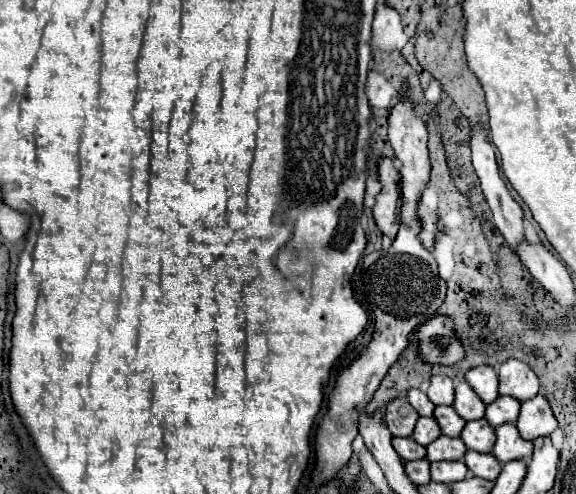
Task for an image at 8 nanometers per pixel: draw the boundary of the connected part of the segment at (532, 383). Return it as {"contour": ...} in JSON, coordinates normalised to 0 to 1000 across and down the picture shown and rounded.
{"contour":[[[878,729],[865,745],[865,798],[889,802],[899,814],[913,814],[934,798],[938,773],[927,749],[906,729]]]}

